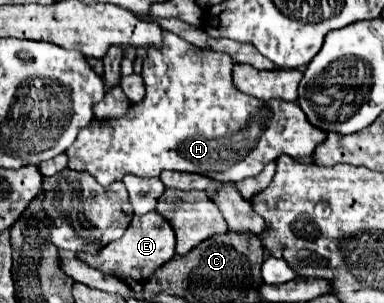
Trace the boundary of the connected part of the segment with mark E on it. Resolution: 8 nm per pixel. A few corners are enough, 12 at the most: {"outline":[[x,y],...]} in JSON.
{"outline":[[159,213],[133,217],[127,233],[79,257],[135,281],[175,255],[175,233]]}

